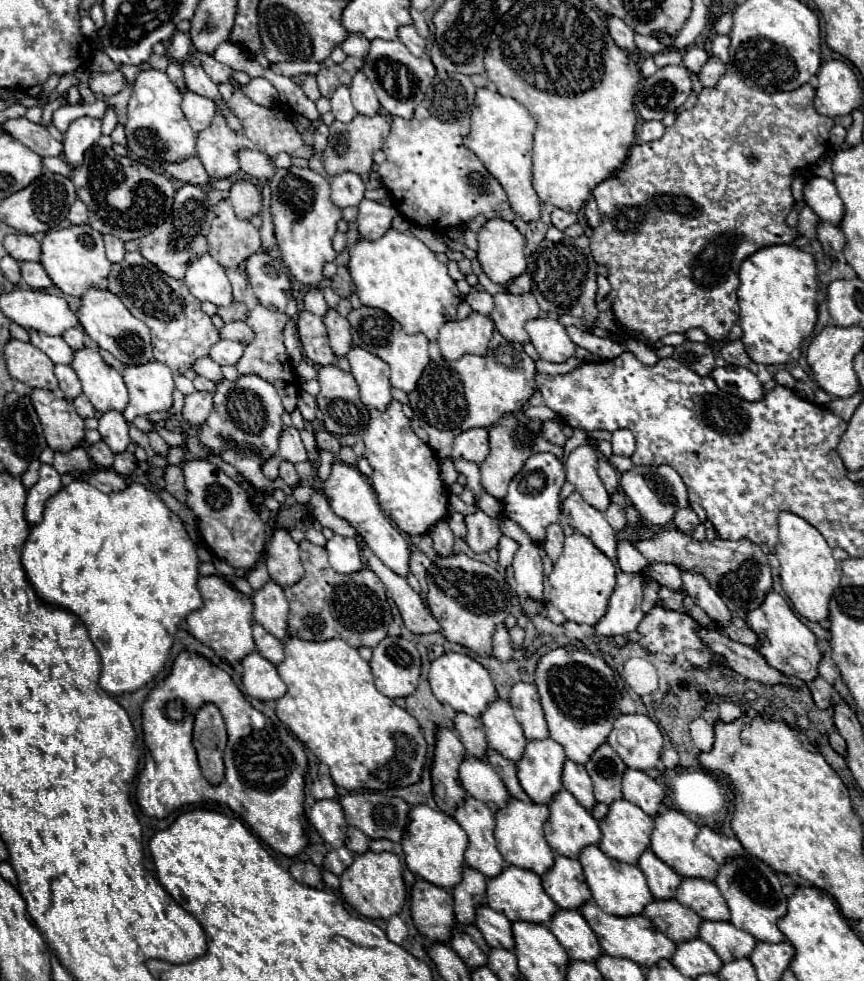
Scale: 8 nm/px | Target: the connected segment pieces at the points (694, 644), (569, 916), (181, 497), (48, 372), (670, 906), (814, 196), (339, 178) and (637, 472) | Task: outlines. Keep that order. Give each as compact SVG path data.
M653 605L651 611L647 611L637 627L637 633L641 635L639 637L639 645L649 651L649 653L665 653L669 655L671 659L675 655L685 655L685 659L695 667L695 669L703 669L703 671L709 671L711 667L725 667L725 657L717 655L711 651L711 647L707 647L699 635L697 635L697 629L699 629L699 623L687 615L687 613L679 613L679 611L669 611L669 609L663 609L659 605Z
M559 909L547 927L567 951L569 959L597 961L603 955L597 935L579 911Z
M167 467L165 475L165 489L181 503L185 503L185 481L183 481L183 469L181 467Z
M11 339L5 345L5 359L7 359L7 367L13 379L29 387L39 387L39 389L49 389L49 391L57 389L53 361L31 343Z
M669 899L669 901L653 901L645 907L645 917L649 919L655 919L655 917L661 917L663 921L669 923L669 929L665 931L665 935L675 941L675 943L685 943L685 941L693 941L699 937L699 925L701 925L701 917L681 905L679 901L675 899Z
M813 177L811 181L807 181L805 189L805 203L827 223L831 225L839 225L843 215L845 215L845 207L843 201L837 195L837 189L831 181L827 181L825 177Z
M341 173L329 179L331 185L331 201L339 207L345 209L349 205L359 205L363 195L365 195L365 185L359 175L355 173Z
M659 465L659 467L631 467L621 475L621 487L629 501L635 505L635 509L641 515L641 525L647 527L665 527L667 523L673 521L673 513L685 505L687 501L687 487L681 479L681 475L669 467L669 465Z

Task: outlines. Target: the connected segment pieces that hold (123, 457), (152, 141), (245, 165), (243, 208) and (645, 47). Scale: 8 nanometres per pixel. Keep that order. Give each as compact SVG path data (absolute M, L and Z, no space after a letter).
M123 451L123 453L117 453L117 455L115 455L113 471L119 473L121 477L129 477L129 475L135 471L135 467L137 467L137 459L135 459L131 453Z
M147 69L137 75L133 95L127 105L125 135L129 151L153 167L161 167L163 163L179 163L195 155L197 133L189 127L181 111L181 95L165 73Z
M245 149L245 151L239 153L239 161L241 161L241 169L247 175L257 177L261 181L267 181L275 173L273 161L269 161L269 157L265 157L263 153L253 153L253 151Z
M237 181L229 191L229 201L239 219L251 219L261 213L261 193L249 181Z
M635 35L635 43L637 47L647 53L647 55L657 55L657 53L663 53L663 51L669 51L669 47L653 37L641 37L641 35Z

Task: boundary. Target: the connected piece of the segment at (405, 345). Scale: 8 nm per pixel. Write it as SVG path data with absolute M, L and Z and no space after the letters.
M359 307L353 309L347 315L347 321L351 323L351 335L353 335L353 345L363 347L369 353L381 357L389 367L391 367L391 385L395 389L401 389L405 393L411 393L423 373L423 369L429 365L429 351L427 351L427 337L423 333L417 335L407 335L403 329L391 329L391 317L373 307Z

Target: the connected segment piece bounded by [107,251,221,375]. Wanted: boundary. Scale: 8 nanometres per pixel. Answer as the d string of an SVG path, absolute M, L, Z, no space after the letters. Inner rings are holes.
M137 251L125 253L121 263L113 263L107 289L151 329L155 359L169 365L175 375L183 375L197 359L207 357L211 345L221 339L211 317L201 311L201 301L189 293L189 287L183 281L161 273Z

